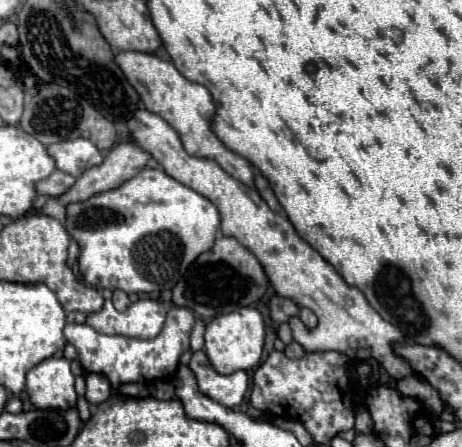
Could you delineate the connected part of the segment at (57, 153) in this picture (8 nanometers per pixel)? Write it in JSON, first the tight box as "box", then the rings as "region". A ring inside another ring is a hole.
{"box":[46,137,102,177],"region":[[[84,137],[48,145],[46,151],[54,159],[56,169],[70,173],[72,177],[80,177],[86,169],[90,169],[90,167],[98,165],[98,161],[102,161],[102,153],[94,147],[92,141],[88,141]]]}

